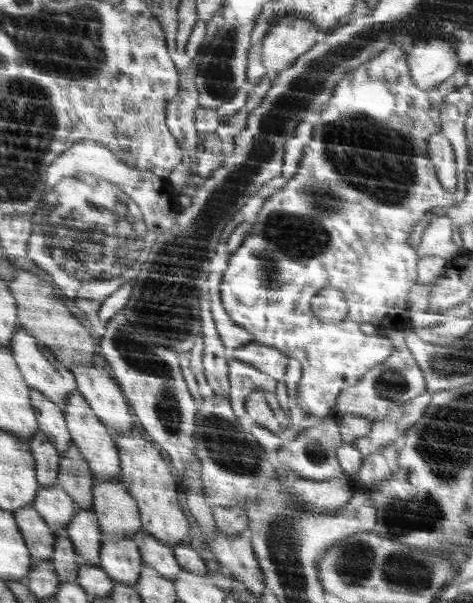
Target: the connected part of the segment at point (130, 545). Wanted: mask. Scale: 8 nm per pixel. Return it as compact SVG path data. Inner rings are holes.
M104 539L99 550L100 567L115 582L134 587L143 565L138 545L130 539Z

